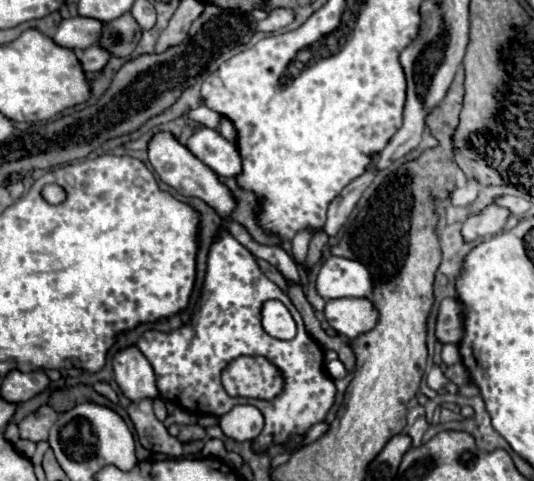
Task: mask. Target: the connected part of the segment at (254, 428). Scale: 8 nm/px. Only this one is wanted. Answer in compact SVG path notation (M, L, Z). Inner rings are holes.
M234 406L228 414L220 418L222 432L234 442L254 440L264 426L264 416L254 406Z

